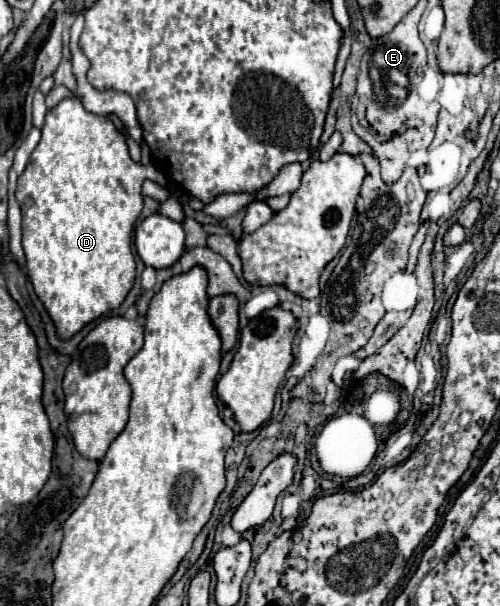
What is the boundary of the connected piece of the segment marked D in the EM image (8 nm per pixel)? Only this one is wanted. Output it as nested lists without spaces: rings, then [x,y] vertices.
[[[78,96],[64,98],[48,110],[42,140],[18,178],[16,200],[22,208],[26,270],[34,292],[54,320],[60,338],[72,338],[88,322],[118,308],[134,286],[136,264],[132,256],[132,232],[142,212],[142,184],[149,179],[164,188],[169,186],[158,169],[157,174],[150,172],[151,167],[136,164],[130,158],[126,134],[120,132],[110,118],[86,112]]]

